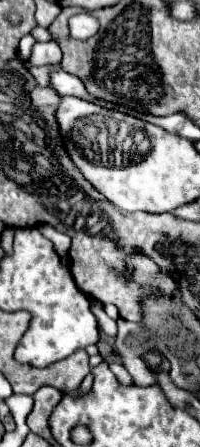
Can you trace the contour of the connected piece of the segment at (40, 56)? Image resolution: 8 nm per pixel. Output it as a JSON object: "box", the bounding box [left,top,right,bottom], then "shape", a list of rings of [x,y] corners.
{"box":[31,42,61,66],"shape":[[[37,42],[31,50],[31,66],[43,64],[59,64],[61,62],[61,48],[57,42]]]}

